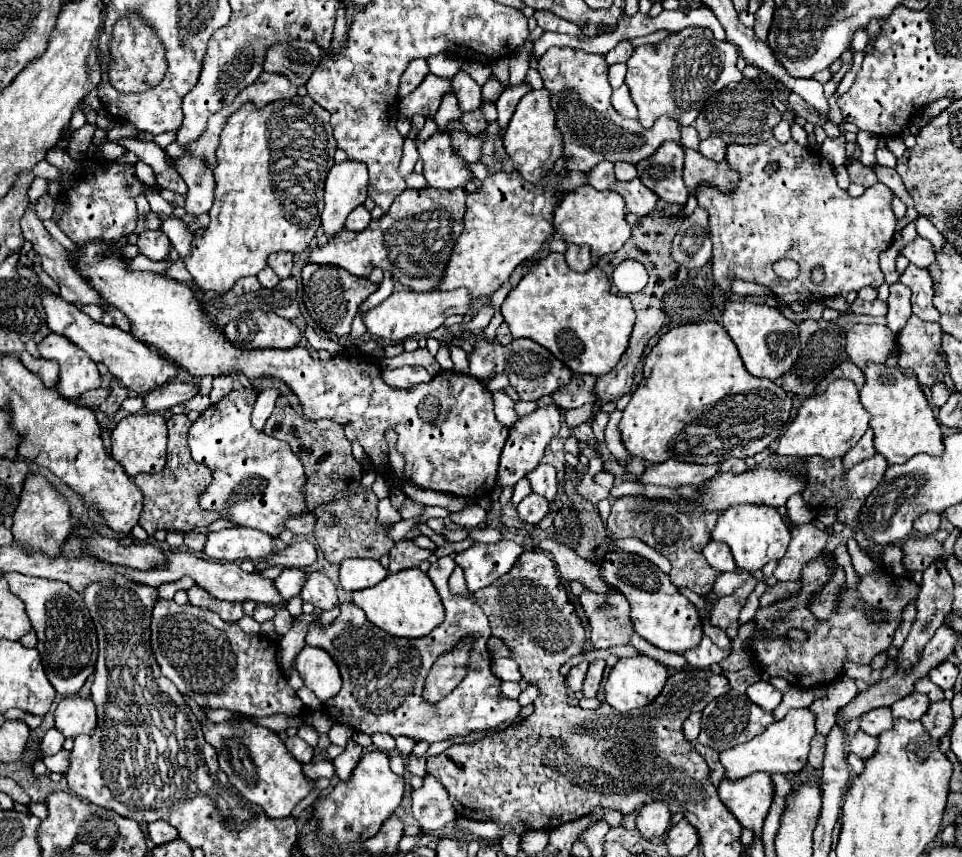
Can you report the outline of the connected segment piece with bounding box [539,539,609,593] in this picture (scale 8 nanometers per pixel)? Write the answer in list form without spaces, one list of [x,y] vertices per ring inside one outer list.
[[[543,539],[539,543],[539,547],[543,551],[549,551],[557,563],[559,575],[565,583],[571,581],[579,581],[583,583],[587,589],[595,591],[595,593],[609,593],[609,587],[603,583],[599,567],[593,563],[587,563],[585,559],[581,559],[573,549],[569,549],[563,543],[557,543],[553,539]]]

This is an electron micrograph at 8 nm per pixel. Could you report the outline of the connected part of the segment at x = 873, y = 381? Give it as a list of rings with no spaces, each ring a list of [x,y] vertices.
[[[867,363],[863,369],[865,385],[859,391],[863,407],[871,413],[871,429],[875,437],[875,451],[887,459],[889,465],[905,463],[917,453],[939,455],[943,453],[941,429],[933,411],[915,379],[899,367],[887,367],[877,363]]]

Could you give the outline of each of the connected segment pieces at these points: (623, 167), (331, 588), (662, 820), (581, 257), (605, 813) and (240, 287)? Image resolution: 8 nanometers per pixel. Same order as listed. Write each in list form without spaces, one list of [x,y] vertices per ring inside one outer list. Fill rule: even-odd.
[[[619,161],[619,163],[615,163],[615,177],[617,177],[619,181],[631,181],[631,179],[637,177],[637,169],[635,169],[635,165],[631,165],[631,163]]]
[[[313,571],[309,573],[301,591],[301,599],[303,603],[311,603],[317,609],[333,609],[337,605],[337,589],[325,573]]]
[[[659,801],[645,803],[637,811],[637,829],[641,837],[655,839],[667,831],[669,819],[671,819],[671,811],[667,803],[659,803]]]
[[[569,245],[565,257],[567,257],[569,267],[575,269],[575,271],[587,271],[587,269],[593,267],[589,247],[583,247],[583,245]]]
[[[597,807],[591,815],[595,815],[595,817],[601,817],[601,819],[605,819],[609,825],[615,825],[615,827],[621,827],[621,821],[623,821],[623,815],[619,813],[619,811],[611,811],[611,809],[601,809],[601,807]]]
[[[243,277],[243,279],[239,279],[239,281],[235,283],[233,291],[235,291],[237,295],[241,295],[241,293],[249,293],[249,291],[257,291],[259,287],[261,287],[261,285],[259,285],[257,277]]]

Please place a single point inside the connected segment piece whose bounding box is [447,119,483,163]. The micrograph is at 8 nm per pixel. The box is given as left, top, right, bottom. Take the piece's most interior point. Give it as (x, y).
(465, 146)

